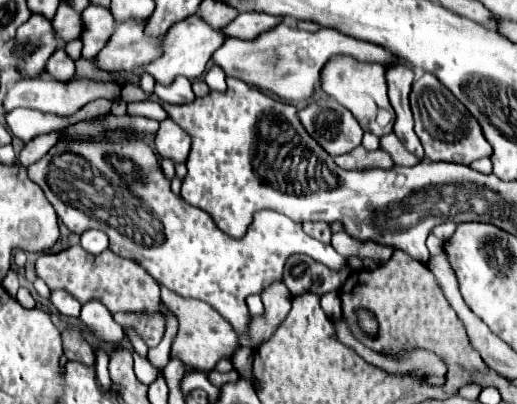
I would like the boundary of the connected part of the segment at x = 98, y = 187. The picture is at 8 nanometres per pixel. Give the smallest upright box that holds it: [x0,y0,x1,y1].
[29,139,349,347]

